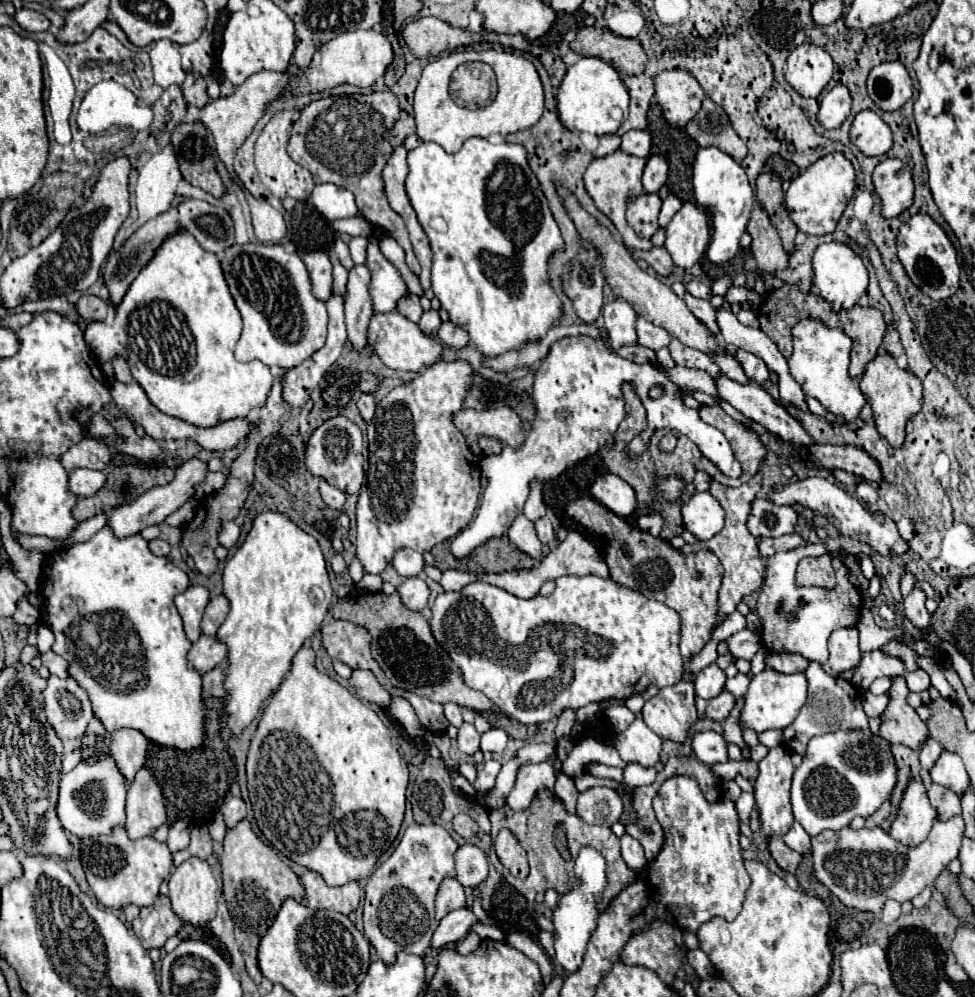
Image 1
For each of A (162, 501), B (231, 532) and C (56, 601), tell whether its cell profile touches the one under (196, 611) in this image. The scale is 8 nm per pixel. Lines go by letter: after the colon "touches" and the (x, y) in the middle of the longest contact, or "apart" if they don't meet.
A: apart
B: apart
C: touches (181, 616)

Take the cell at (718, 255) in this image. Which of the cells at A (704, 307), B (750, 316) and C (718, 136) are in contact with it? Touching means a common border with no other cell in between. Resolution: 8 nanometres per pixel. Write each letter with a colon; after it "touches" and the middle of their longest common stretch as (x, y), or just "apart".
A: apart
B: apart
C: touches (723, 151)

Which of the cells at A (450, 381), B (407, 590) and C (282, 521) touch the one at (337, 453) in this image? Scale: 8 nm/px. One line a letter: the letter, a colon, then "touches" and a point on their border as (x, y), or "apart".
A: touches (364, 479)
B: apart
C: apart

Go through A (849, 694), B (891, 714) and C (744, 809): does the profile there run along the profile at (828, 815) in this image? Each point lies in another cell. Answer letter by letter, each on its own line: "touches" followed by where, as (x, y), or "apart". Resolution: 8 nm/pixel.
A: touches (833, 732)
B: touches (883, 739)
C: apart

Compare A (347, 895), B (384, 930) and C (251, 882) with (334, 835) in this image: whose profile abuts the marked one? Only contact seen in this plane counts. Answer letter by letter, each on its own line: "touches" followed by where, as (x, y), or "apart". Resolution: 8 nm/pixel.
A: touches (326, 882)
B: touches (371, 874)
C: touches (276, 849)

